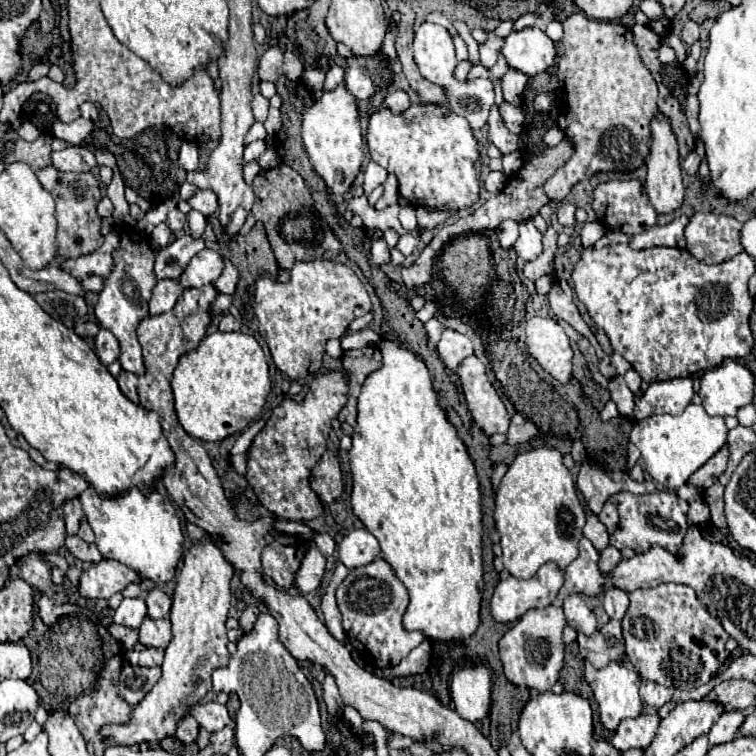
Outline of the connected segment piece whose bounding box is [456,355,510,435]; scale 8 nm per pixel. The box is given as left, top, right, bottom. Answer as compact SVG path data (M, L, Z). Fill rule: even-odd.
M470 355L462 359L462 363L456 369L460 381L462 381L462 391L466 397L468 411L472 413L474 423L486 433L506 433L510 425L510 415L498 397L496 389L486 377L484 363L476 357Z

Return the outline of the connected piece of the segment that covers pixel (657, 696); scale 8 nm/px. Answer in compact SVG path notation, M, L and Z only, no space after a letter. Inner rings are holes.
M642 681L642 685L640 685L642 701L652 707L662 707L664 703L668 703L672 699L672 695L674 695L672 687L664 687L664 685L658 685L652 681Z

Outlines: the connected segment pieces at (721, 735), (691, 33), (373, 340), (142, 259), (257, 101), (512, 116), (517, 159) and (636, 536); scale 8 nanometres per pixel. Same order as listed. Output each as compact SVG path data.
M740 711L724 713L708 733L710 745L720 745L720 743L728 743L728 741L736 739L742 721L744 721L744 715Z
M686 21L684 29L682 29L682 41L686 45L692 45L694 41L698 41L698 33L700 33L700 25L694 21Z
M362 329L356 333L348 333L342 337L342 349L350 351L350 349L362 349L368 345L376 345L380 341L380 335L374 333L372 329Z
M122 233L120 237L120 247L114 251L114 271L110 277L104 279L104 289L98 297L96 303L96 319L100 325L116 335L120 341L120 363L124 371L144 375L144 363L142 363L142 351L136 335L138 323L148 317L148 301L152 295L152 289L156 285L156 275L154 275L154 249L148 245L148 241L142 241L136 233Z
M254 93L254 99L252 99L252 109L254 109L254 119L256 121L266 121L266 115L268 115L268 99L264 99L260 93Z
M502 101L500 103L500 115L502 115L506 127L512 133L520 133L522 131L522 123L524 123L524 111L522 111L522 107L512 105L508 101Z
M512 151L512 153L504 155L504 157L502 157L502 165L504 165L504 173L506 173L506 175L516 173L516 171L524 165L522 153L520 153L520 151Z
M662 491L662 493L650 493L650 495L616 493L610 499L618 503L618 511L620 511L620 523L616 531L610 535L610 545L618 549L632 547L636 553L644 553L652 545L662 545L670 553L678 551L686 535L686 529L690 527L690 521L686 517L686 505L682 505L680 497Z

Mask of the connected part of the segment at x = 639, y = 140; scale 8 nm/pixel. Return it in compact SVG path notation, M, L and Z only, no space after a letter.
M584 13L570 15L564 23L564 57L558 57L558 79L562 83L562 89L558 91L558 127L566 135L568 141L574 145L574 155L544 183L544 193L550 201L560 203L570 189L584 179L590 179L596 173L608 173L608 171L636 171L644 165L648 153L650 153L650 123L654 115L658 113L658 89L650 75L650 71L644 67L640 53L632 41L632 31L620 23L610 21L596 21L588 19Z

